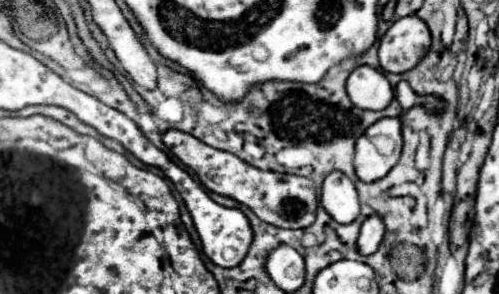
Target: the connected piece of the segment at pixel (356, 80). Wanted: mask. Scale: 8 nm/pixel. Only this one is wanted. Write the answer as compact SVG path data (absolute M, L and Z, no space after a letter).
M361 65L349 75L347 93L353 105L371 111L385 109L395 97L395 91L389 85L387 77L369 65Z

